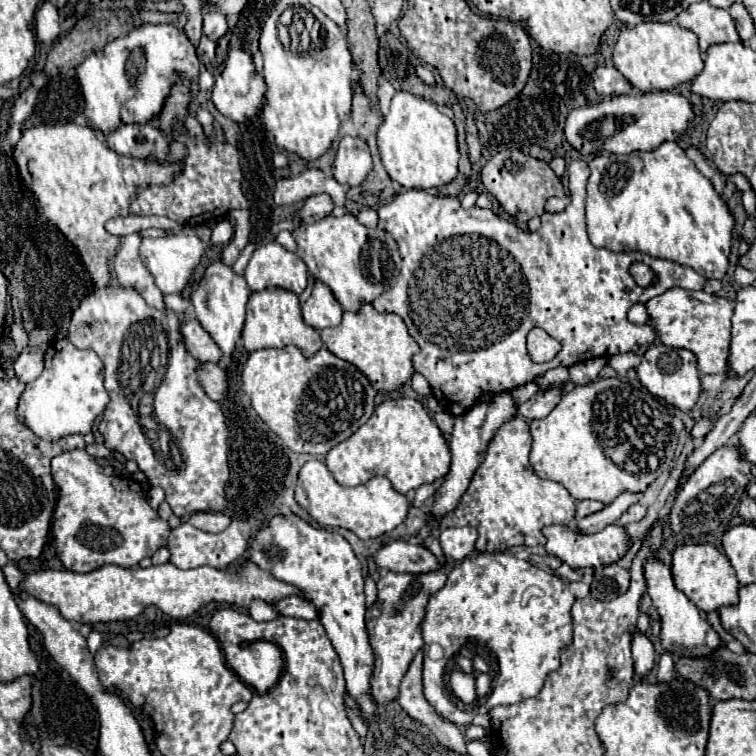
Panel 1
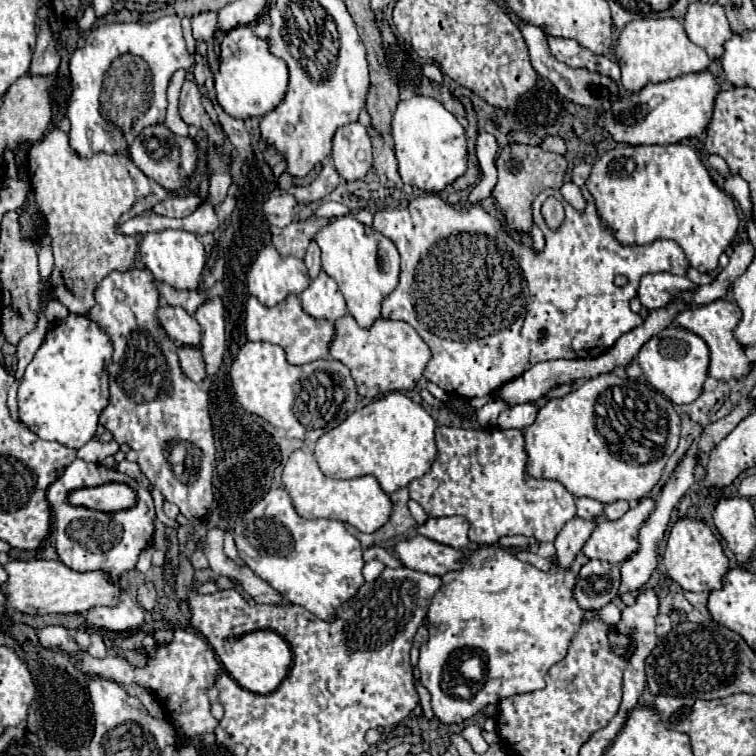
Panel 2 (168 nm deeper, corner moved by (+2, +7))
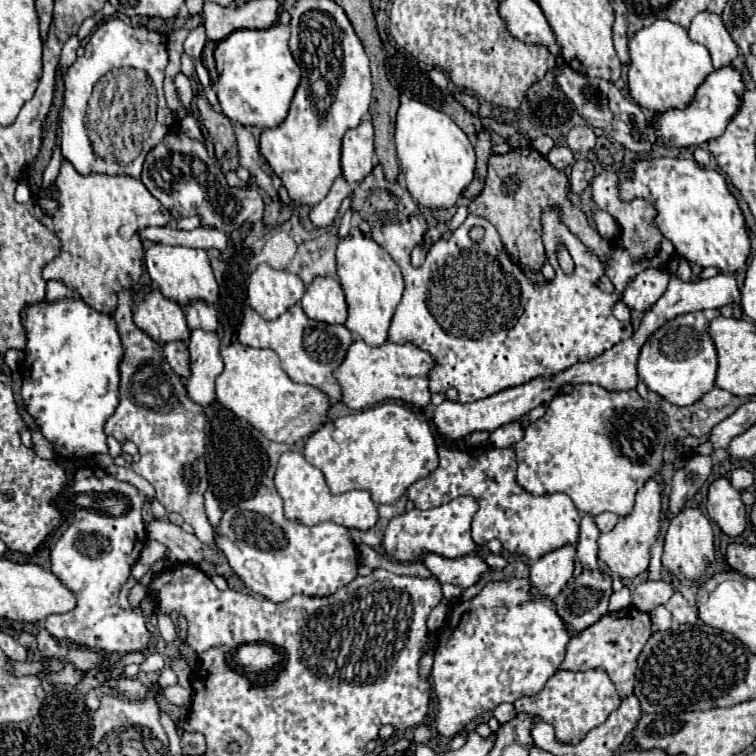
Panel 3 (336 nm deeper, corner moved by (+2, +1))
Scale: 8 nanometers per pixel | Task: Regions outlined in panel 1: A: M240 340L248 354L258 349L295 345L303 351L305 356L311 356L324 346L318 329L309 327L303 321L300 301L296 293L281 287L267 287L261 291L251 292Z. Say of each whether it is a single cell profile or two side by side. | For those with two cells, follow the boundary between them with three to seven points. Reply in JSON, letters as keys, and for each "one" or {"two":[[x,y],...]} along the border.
{"A":"one"}

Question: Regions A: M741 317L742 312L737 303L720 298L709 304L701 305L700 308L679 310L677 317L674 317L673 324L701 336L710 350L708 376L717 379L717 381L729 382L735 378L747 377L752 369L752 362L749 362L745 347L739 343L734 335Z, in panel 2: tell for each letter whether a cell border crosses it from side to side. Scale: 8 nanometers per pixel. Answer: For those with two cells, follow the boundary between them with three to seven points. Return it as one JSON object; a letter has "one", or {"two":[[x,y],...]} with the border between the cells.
{"A":"one"}

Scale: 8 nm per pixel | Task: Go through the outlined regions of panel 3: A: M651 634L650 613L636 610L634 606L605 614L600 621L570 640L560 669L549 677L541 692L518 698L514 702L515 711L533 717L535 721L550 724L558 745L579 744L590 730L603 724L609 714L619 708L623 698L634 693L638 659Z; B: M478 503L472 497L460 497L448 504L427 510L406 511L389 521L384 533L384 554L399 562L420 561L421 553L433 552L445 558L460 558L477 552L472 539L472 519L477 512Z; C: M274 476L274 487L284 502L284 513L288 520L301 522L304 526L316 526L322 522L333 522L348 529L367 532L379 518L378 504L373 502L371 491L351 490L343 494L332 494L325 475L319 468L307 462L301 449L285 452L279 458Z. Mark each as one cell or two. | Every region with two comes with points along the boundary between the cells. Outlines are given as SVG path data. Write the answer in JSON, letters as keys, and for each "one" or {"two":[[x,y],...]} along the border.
{"A":{"two":[[560,669],[583,670],[593,666],[600,667],[616,687],[616,691],[621,699]]},"B":"one","C":"one"}

